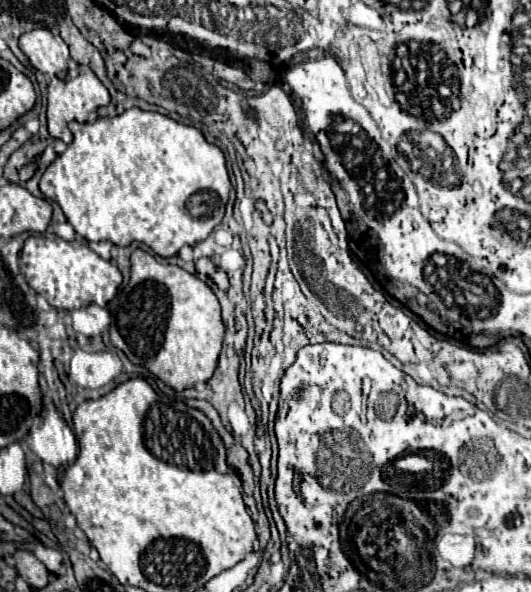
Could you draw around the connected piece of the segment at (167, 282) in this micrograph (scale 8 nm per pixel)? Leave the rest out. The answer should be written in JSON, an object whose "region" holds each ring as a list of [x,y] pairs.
{"region":[[[147,251],[131,253],[131,281],[111,301],[111,341],[135,365],[143,365],[175,391],[209,381],[221,353],[225,325],[215,293],[195,275],[159,263]]]}

